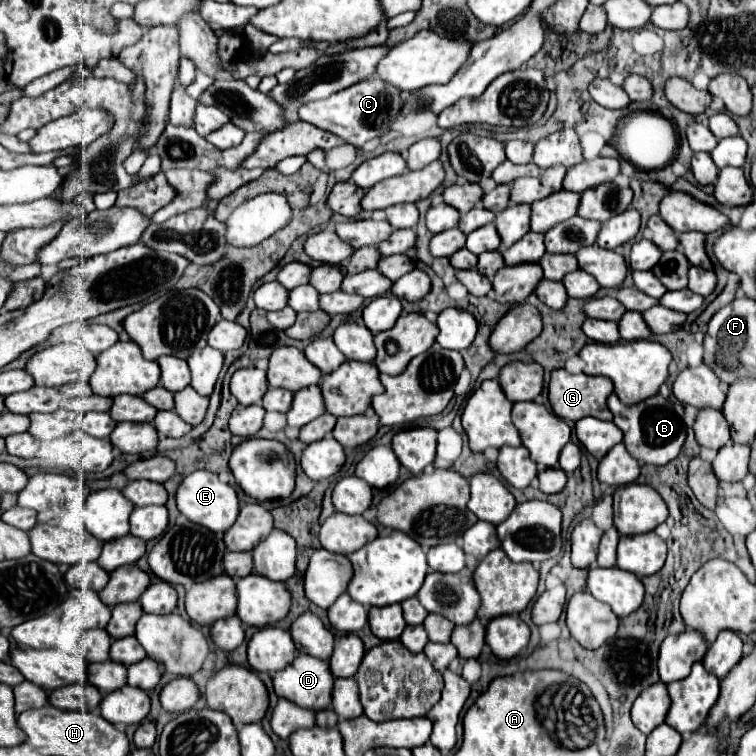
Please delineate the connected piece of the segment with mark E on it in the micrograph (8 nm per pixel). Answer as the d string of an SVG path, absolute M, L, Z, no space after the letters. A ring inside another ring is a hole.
M197 470L189 476L183 478L183 482L177 488L177 508L183 516L187 516L189 520L193 520L195 524L201 524L205 528L209 528L211 532L225 532L235 524L235 518L239 514L239 500L237 500L237 492L229 486L223 484L217 474L209 472L209 470Z

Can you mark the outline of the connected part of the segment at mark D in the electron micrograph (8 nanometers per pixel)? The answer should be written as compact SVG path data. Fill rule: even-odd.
M299 654L291 664L273 676L273 688L277 696L317 712L331 706L333 676L325 660Z

